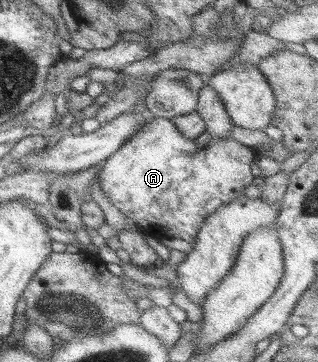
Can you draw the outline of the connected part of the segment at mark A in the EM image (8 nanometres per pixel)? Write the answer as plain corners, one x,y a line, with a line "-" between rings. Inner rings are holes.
150,116
140,131
101,163
96,179
107,201
126,219
130,219
142,235
150,235
156,239
183,239
192,243
199,226
210,213
243,194
243,189
254,177
252,163
253,153
250,148
229,136
209,140
206,146
197,148
195,140
187,139
170,120

